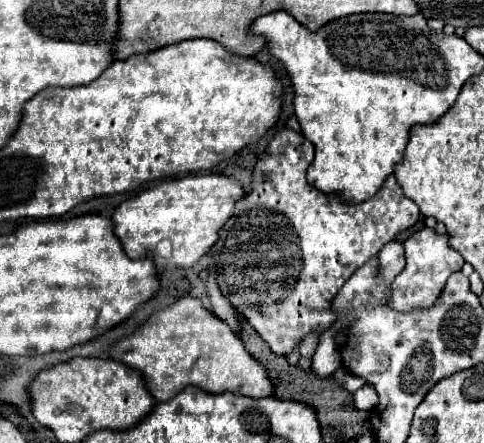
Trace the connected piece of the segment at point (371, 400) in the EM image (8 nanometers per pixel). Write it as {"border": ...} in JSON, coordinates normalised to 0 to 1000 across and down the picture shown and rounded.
{"border":[[[748,874],[744,878],[744,923],[748,928],[769,928],[781,914],[781,887],[773,874]]]}

